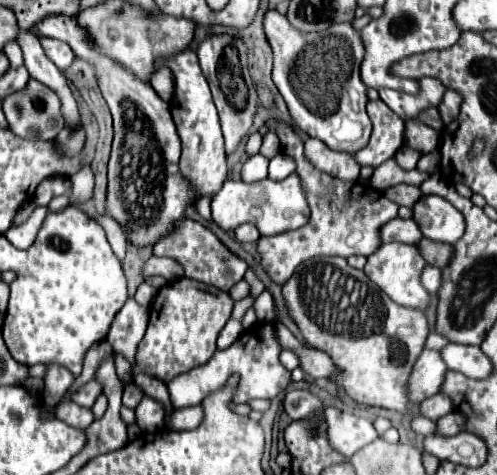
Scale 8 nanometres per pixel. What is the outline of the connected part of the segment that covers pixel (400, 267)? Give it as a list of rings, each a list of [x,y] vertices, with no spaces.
[[[386,243],[386,245],[380,245],[380,249],[376,249],[372,253],[372,257],[368,257],[368,261],[364,265],[364,273],[398,305],[424,311],[428,305],[428,299],[430,299],[428,291],[422,289],[422,285],[420,285],[420,269],[424,269],[424,265],[426,265],[426,261],[420,257],[420,251],[416,249],[416,245]]]

